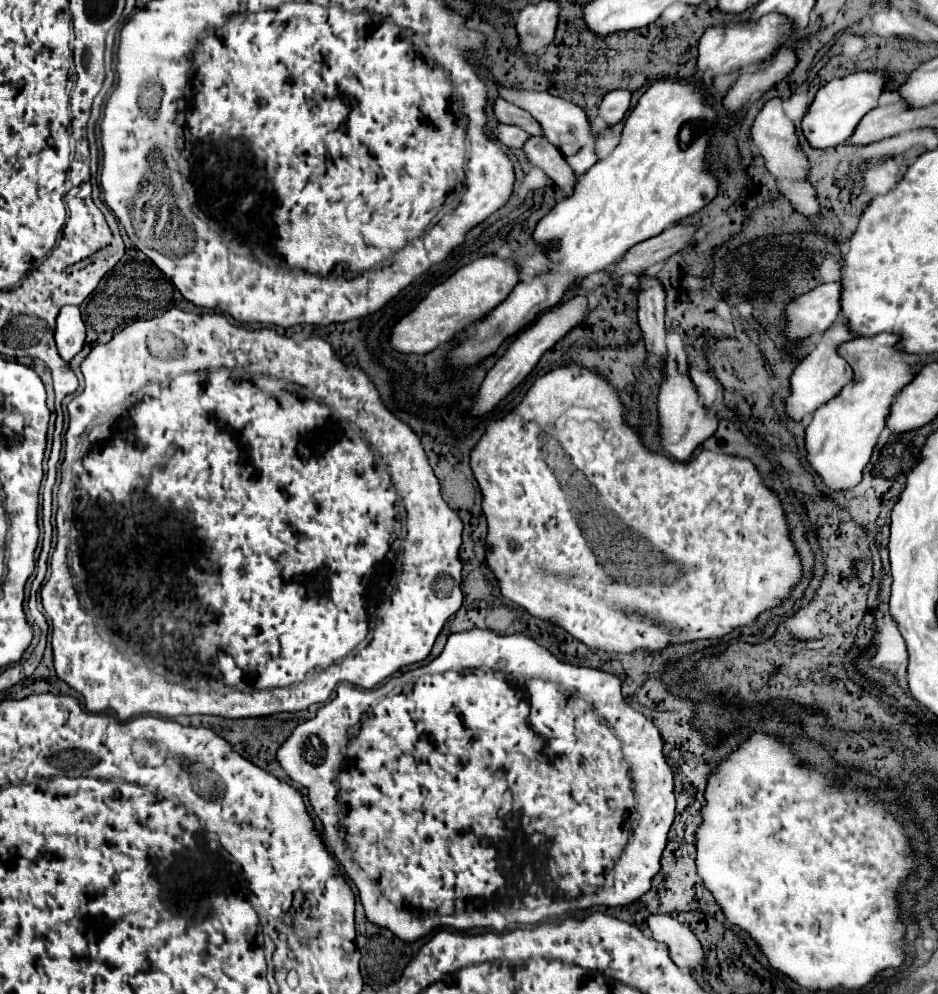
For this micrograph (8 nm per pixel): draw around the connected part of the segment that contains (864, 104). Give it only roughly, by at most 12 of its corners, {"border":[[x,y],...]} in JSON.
{"border":[[882,71],[822,85],[802,119],[814,149],[838,147],[878,103]]}

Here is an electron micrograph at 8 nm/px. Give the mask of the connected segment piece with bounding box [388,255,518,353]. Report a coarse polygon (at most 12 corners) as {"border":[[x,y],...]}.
{"border":[[480,257],[394,323],[398,353],[428,353],[508,297],[512,261]]}

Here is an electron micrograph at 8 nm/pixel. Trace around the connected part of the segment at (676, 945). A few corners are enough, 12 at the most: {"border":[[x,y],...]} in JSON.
{"border":[[670,915],[646,919],[682,969],[702,969],[704,953],[692,931]]}

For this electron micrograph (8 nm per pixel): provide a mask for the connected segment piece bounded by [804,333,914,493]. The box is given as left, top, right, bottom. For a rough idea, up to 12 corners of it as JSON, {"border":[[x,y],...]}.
{"border":[[896,335],[850,339],[854,379],[816,409],[806,461],[848,491],[914,375]]}

